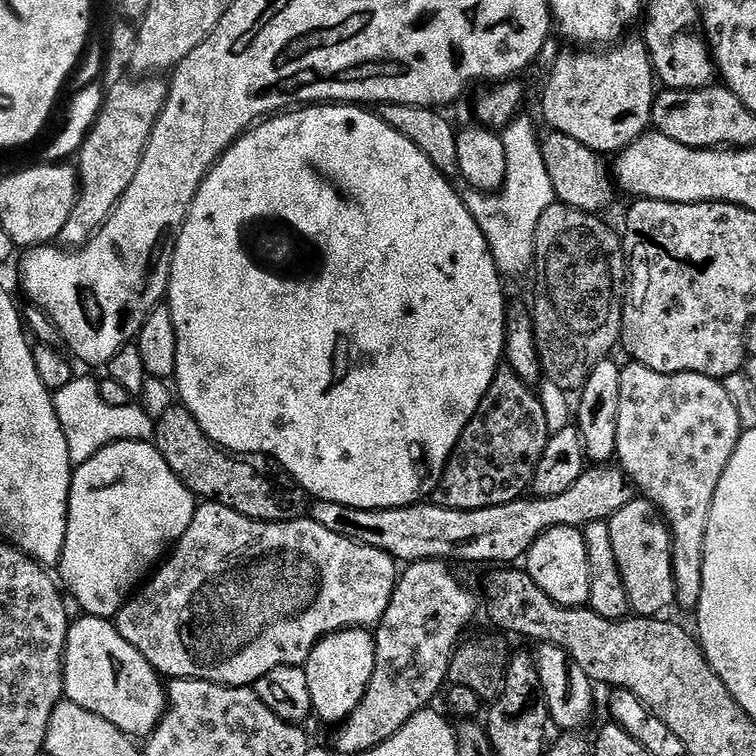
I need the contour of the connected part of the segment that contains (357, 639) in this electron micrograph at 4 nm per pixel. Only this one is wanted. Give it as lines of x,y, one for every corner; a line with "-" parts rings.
344,628
322,637
314,650
310,650
308,661
302,665
315,719
325,720
331,726
347,720
366,694
375,661
376,637
367,628

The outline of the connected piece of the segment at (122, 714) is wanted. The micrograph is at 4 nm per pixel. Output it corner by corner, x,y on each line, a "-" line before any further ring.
81,615
81,620
73,619
68,625
68,637
64,642
64,694
63,699
69,700
73,704
80,706
83,710
92,711
96,715
100,715
107,722
113,723
118,730
122,731
131,738
146,738
151,735
151,732
160,725
160,719
164,716
166,707
166,688
162,683
161,677
158,675
155,668
152,667
143,654
137,648
130,646
130,642
126,642
126,638
122,638
122,634
116,629
115,623
111,619
103,616

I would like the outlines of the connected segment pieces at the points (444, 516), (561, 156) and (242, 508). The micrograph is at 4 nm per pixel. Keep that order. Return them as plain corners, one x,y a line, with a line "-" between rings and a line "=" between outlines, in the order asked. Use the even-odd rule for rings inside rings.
592,466
578,477
570,490
562,490
562,494
554,494
554,498
529,495
482,510
454,510
431,502
411,504
405,508
362,510
342,506
338,502
316,500
310,508
310,519
330,530
330,534
342,534
342,538
374,546
390,554
397,562
465,560
468,564
512,566
523,561
530,546
534,546
534,542
538,542
538,538
551,528
583,530
590,522
609,521
632,499
634,485
619,467
=
551,130
540,136
542,162
546,162
546,171
550,173
550,186
554,186
554,194
559,203
570,206
574,210
603,213
603,208
612,200
614,180
610,168
603,164
601,153
590,150
590,146
582,146
570,138
570,134
562,134
-
546,133
546,134
545,134
-
568,184
568,188
564,188
=
175,407
155,417
154,443
162,458
166,458
166,466
178,474
180,481
190,489
193,496
226,506
251,520
294,520
309,511
310,504
304,489
291,476
267,476
254,465
247,464
244,461
247,459
225,452
206,435
202,426
198,426
187,408

